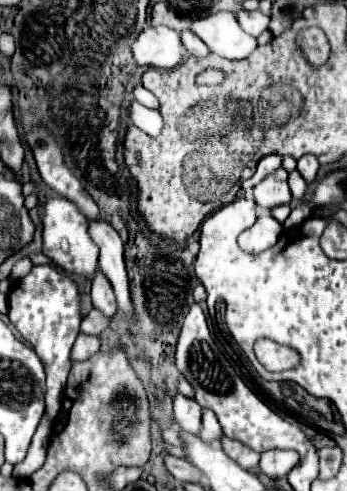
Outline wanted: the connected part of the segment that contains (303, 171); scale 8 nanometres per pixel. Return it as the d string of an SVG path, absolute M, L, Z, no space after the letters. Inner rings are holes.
M304 155L304 157L298 159L298 171L300 171L300 175L302 175L308 183L312 183L312 181L316 179L318 169L320 169L320 163L318 163L316 157L312 157L312 155Z

